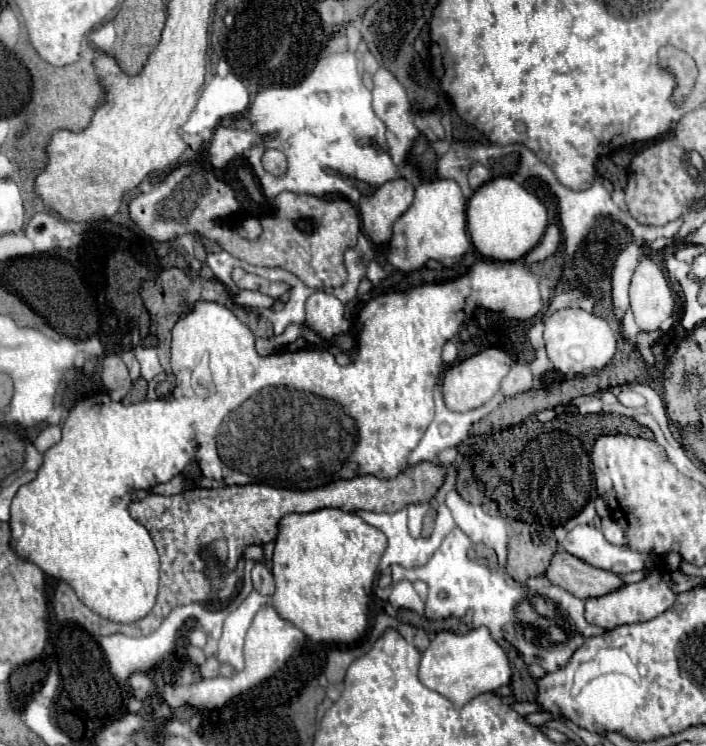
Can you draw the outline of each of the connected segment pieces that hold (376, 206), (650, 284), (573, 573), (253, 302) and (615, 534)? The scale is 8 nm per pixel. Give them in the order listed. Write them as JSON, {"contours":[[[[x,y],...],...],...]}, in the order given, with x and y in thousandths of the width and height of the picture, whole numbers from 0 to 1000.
{"contours":[[[[574,237],[540,248],[523,264],[511,264],[508,286],[511,286],[514,310],[525,318],[531,328],[545,328],[551,323],[554,299],[579,280],[585,264],[588,264],[588,251]]],[[[908,345],[894,377],[894,414],[908,444],[928,444],[953,420],[953,395],[939,361],[922,347]]],[[[786,741],[780,760],[772,768],[786,784],[809,792],[814,800],[854,800],[885,784],[880,771],[837,760],[803,741]]],[[[339,390],[333,395],[333,403],[344,412],[387,412],[390,401],[384,401],[381,395],[373,395],[367,390]]],[[[854,696],[851,709],[854,709],[854,717],[857,717],[860,725],[865,725],[865,728],[871,728],[871,731],[885,731],[885,717],[882,717],[880,706],[877,706],[871,698]]]]}

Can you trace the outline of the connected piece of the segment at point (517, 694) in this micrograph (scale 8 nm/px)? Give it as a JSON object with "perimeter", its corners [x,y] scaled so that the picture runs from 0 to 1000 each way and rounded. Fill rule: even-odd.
{"perimeter":[[[707,859],[707,865],[718,873],[718,878],[724,883],[724,891],[729,897],[727,899],[727,913],[724,913],[729,940],[758,940],[761,918],[758,918],[758,910],[752,908],[752,902],[746,899],[746,891],[741,889],[738,878],[718,859]]]}

